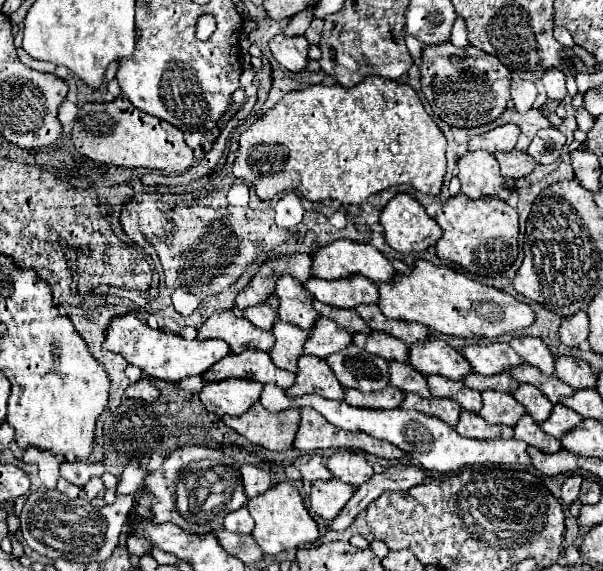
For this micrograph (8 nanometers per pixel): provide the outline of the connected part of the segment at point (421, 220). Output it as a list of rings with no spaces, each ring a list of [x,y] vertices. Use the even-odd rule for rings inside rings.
[[[398,193],[388,201],[380,215],[386,243],[400,251],[424,251],[442,237],[440,225],[408,193]]]

